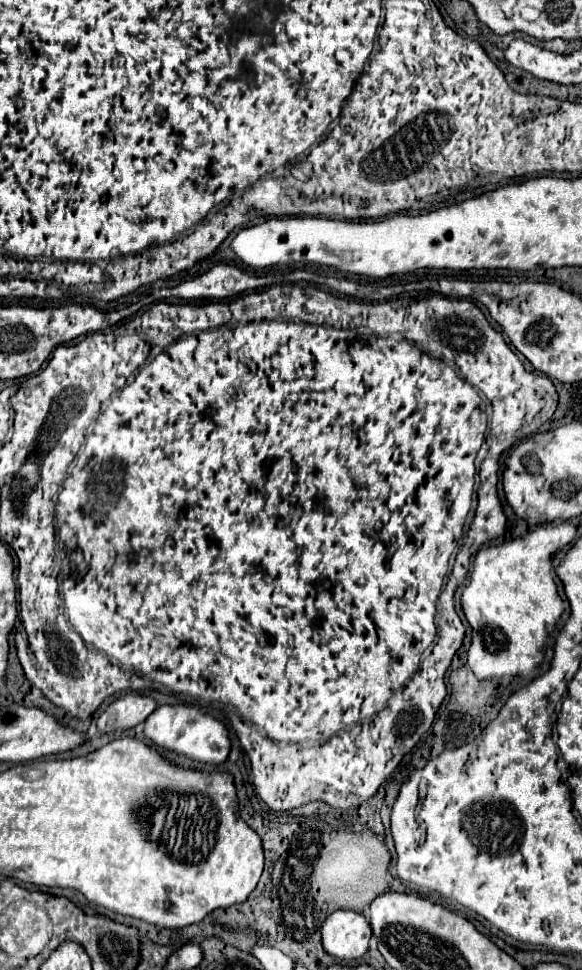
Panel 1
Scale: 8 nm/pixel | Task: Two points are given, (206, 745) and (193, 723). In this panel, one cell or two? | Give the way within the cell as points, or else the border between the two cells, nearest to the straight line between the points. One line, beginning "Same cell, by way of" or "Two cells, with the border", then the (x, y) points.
Same cell, by way of (200, 735)

